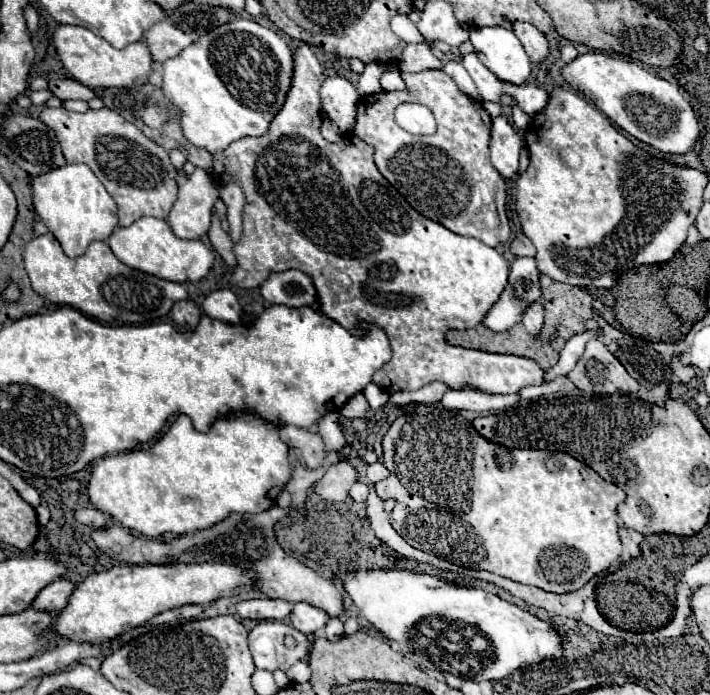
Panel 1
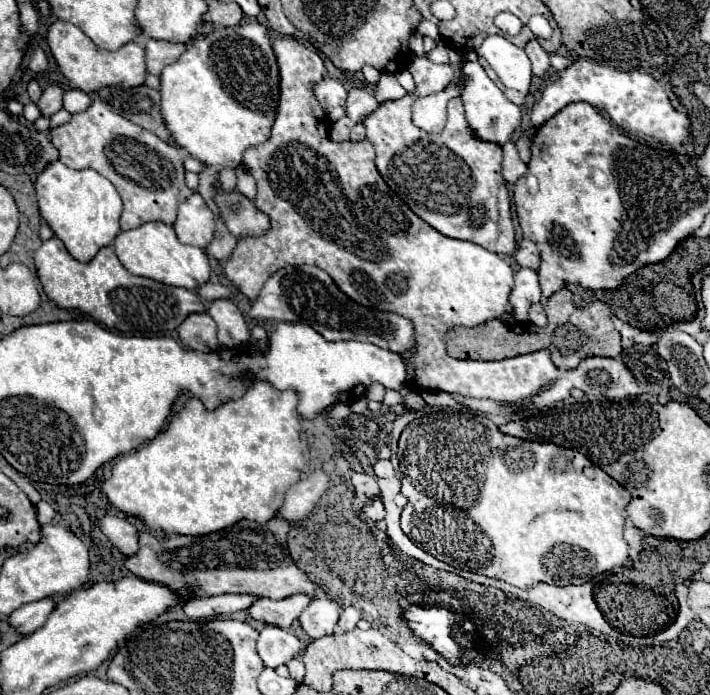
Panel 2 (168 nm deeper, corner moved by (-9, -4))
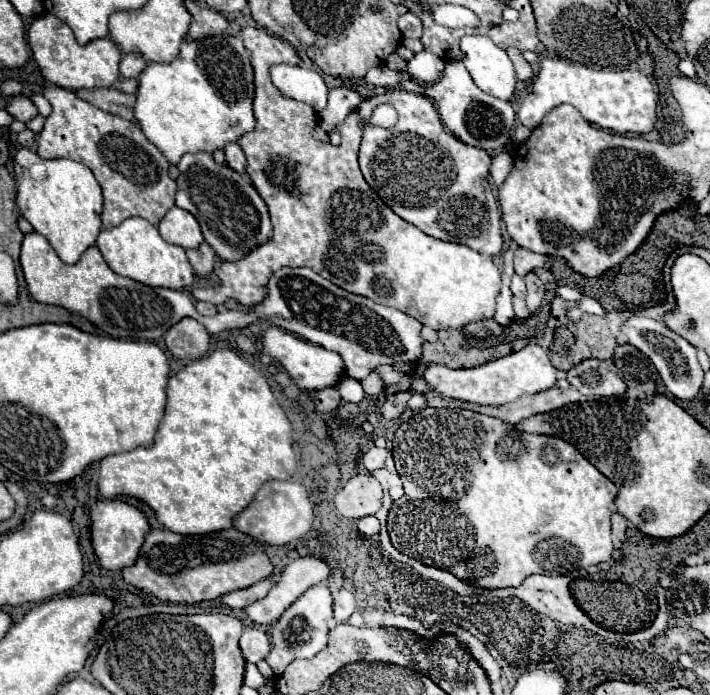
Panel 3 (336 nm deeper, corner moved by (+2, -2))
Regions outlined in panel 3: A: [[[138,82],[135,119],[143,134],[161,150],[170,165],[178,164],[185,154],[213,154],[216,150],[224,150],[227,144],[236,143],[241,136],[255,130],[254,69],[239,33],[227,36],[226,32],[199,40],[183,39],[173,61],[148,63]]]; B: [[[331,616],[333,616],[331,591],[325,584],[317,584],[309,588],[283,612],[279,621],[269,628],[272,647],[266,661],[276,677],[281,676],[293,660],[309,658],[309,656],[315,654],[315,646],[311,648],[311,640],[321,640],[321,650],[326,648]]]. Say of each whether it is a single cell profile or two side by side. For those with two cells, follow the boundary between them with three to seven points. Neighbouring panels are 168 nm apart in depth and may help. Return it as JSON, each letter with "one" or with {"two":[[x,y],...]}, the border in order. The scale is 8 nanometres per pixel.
{"A":"one","B":"one"}

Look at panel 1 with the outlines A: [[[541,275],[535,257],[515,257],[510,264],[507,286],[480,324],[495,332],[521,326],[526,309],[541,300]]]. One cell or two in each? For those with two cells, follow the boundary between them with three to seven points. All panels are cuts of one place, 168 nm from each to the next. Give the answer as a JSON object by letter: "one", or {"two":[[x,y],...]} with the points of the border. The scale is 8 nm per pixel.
{"A":"one"}

